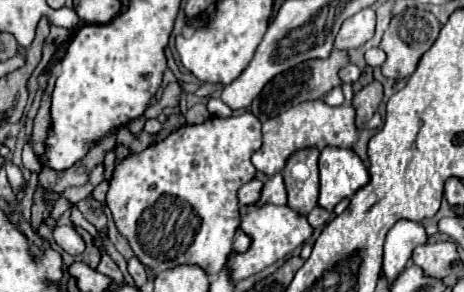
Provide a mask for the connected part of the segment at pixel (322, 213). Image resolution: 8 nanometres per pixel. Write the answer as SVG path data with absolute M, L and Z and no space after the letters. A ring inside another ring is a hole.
M316 206L307 216L308 222L313 228L323 227L328 223L331 213L320 206Z

